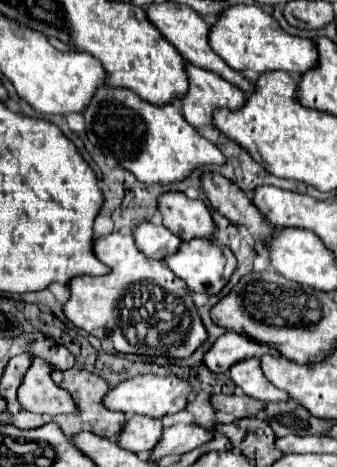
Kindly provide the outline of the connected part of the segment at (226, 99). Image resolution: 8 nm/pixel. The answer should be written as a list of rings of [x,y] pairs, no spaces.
[[[187,64],[189,90],[181,96],[181,112],[191,126],[211,126],[211,112],[217,106],[241,108],[245,94],[215,72]]]

